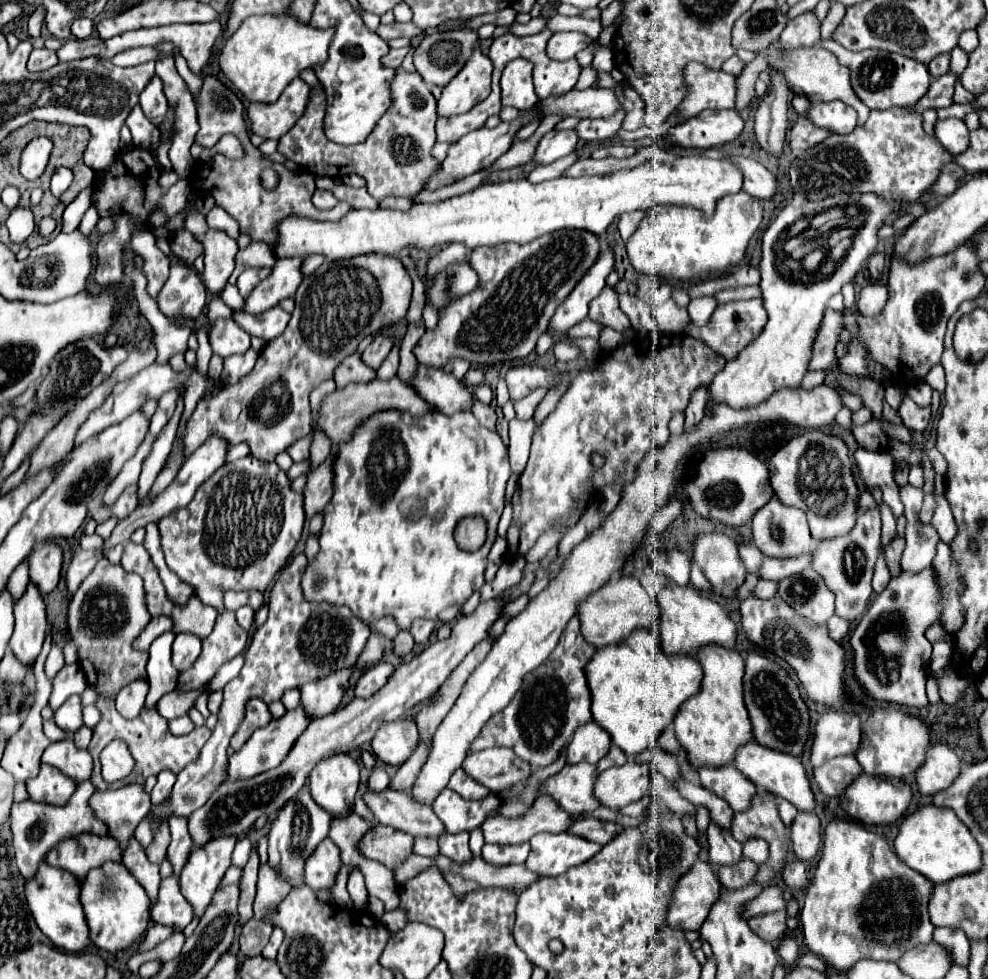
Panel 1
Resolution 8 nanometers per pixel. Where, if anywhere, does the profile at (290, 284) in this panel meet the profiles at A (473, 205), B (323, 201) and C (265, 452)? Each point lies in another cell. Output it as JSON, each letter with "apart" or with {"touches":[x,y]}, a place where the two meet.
{"A":{"touches":[289,257]},"B":"apart","C":{"touches":[298,287]}}

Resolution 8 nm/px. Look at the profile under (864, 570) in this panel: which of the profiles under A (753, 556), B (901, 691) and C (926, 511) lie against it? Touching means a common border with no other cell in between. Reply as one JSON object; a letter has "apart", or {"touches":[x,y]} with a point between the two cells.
{"A":"apart","B":{"touches":[865,610]},"C":"apart"}

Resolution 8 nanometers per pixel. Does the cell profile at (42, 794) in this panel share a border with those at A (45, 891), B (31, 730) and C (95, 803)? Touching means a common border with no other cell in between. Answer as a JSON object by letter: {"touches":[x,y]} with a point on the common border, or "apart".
{"A":"apart","B":{"touches":[34,776]},"C":"apart"}

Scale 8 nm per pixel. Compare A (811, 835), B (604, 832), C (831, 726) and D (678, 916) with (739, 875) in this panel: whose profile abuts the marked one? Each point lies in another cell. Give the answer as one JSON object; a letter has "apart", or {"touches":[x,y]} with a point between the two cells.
{"A":"apart","B":"apart","C":"apart","D":{"touches":[718,877]}}

